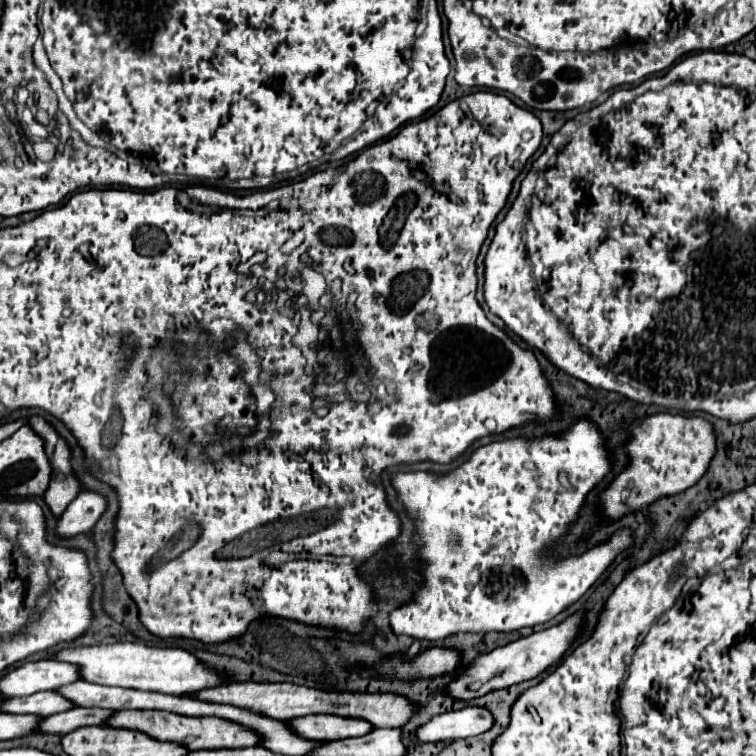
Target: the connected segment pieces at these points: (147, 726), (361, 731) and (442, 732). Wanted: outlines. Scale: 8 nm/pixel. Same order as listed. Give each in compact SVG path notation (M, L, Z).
M121 710L113 718L107 720L107 726L121 726L131 730L141 730L157 740L167 742L179 742L187 746L189 750L201 750L201 748L247 748L247 746L259 746L261 738L253 734L253 730L247 730L247 726L237 726L237 722L225 722L223 718L185 718L183 714L169 714L161 710Z
M317 714L317 716L303 716L303 718L293 718L289 722L289 726L303 738L309 740L341 740L341 738L353 738L353 736L365 736L367 730L371 730L373 726L369 726L369 722L361 720L361 718L341 718L341 716L331 716L331 714Z
M469 706L457 712L435 716L417 730L417 738L423 742L457 740L487 732L493 726L493 714L481 706Z

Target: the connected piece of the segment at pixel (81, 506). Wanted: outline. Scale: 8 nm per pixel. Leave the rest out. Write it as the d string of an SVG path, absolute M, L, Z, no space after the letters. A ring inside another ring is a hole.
M83 490L79 496L67 506L67 510L59 518L57 532L59 536L75 536L79 532L91 530L97 520L107 510L107 498L101 492Z

